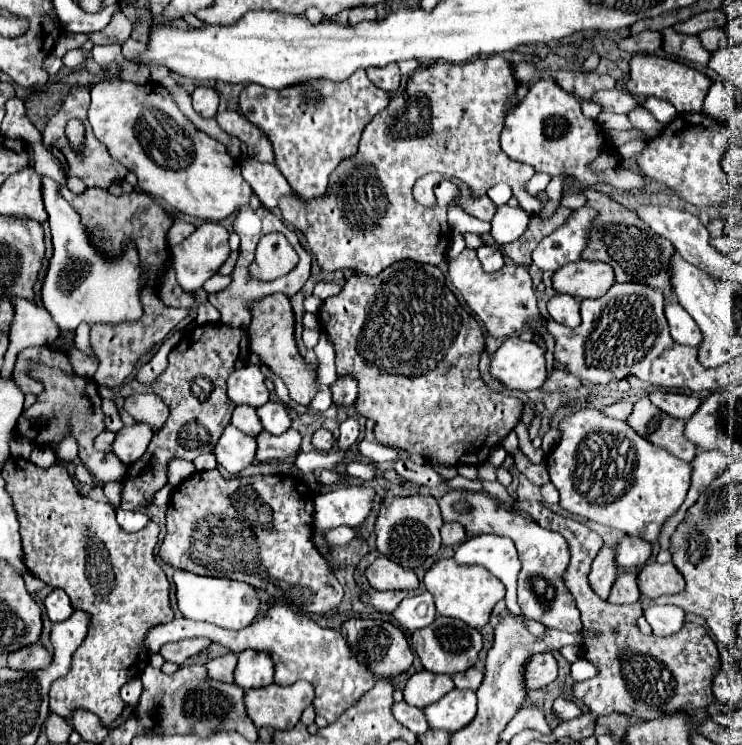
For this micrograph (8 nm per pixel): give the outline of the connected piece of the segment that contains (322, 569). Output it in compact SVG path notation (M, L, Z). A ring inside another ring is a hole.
M216 469L194 473L182 481L170 497L170 505L166 509L166 537L158 555L174 569L244 581L266 591L274 599L300 609L302 613L328 613L340 605L344 591L312 543L312 515L314 491L292 475L224 479Z

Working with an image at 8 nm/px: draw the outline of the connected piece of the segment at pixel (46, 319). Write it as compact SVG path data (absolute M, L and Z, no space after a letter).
M14 299L14 321L10 325L10 347L4 355L4 375L13 373L16 357L22 349L36 345L48 345L58 337L58 327L52 323L48 311L28 299Z

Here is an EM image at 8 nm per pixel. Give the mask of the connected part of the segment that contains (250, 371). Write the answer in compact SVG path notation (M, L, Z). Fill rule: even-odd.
M258 365L236 369L228 379L228 397L236 405L260 407L270 399L270 391L264 385L264 375Z

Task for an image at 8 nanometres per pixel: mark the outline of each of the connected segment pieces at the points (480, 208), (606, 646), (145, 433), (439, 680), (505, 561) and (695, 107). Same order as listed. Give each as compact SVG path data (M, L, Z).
M454 179L454 183L457 185L460 195L454 199L456 205L460 205L468 215L472 217L478 217L482 221L492 221L494 213L496 213L496 205L488 199L488 197L480 197L480 199L472 199L468 195L468 187L459 179Z
M483 481L483 489L500 503L518 511L528 513L539 525L552 529L566 537L572 559L568 569L564 571L564 583L570 589L570 593L576 599L576 607L580 609L580 621L582 621L582 633L594 633L590 637L584 637L580 649L582 657L598 667L598 675L584 681L574 683L572 695L580 703L584 703L592 715L610 715L610 713L626 713L626 715L638 715L642 719L658 719L674 713L694 713L698 709L704 709L714 703L712 695L712 679L720 665L720 655L710 639L708 631L696 623L686 623L680 633L674 633L672 637L648 637L642 635L636 627L636 617L640 617L640 603L632 605L612 605L592 591L588 585L588 571L590 565L600 551L602 537L588 529L584 523L562 517L542 503L531 501L515 501L503 486L495 481Z
M138 423L134 427L124 427L122 431L118 431L116 441L112 445L116 457L126 465L134 463L146 453L152 435L154 435L152 429L148 429L148 425L144 423Z
M418 671L408 679L408 683L404 687L404 701L414 707L424 709L424 707L440 701L452 689L454 689L454 681L450 675Z
M478 535L466 539L452 557L458 565L482 565L496 575L506 587L508 611L520 611L516 603L516 577L520 571L520 559L512 539L500 535Z
M638 53L638 55L632 55L632 59L630 59L628 91L632 95L638 95L640 99L642 97L664 99L664 101L672 103L678 113L702 113L702 103L704 103L704 97L706 97L710 85L712 85L712 81L704 73L700 73L684 63L666 59L666 57Z

